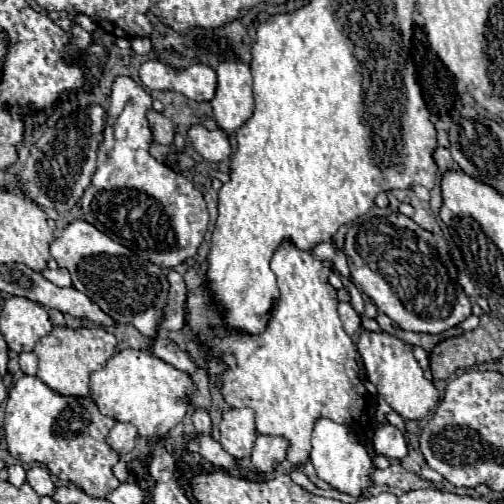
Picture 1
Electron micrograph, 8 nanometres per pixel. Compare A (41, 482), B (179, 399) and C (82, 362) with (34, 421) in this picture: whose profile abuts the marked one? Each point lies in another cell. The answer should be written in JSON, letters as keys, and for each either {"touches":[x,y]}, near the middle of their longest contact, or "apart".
{"A":{"touches":[47,468]},"B":{"touches":[100,411]},"C":{"touches":[56,392]}}

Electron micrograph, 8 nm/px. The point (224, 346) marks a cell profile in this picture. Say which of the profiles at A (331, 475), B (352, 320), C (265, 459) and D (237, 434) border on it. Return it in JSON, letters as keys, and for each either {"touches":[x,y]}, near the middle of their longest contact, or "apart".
{"A":{"touches":[334,421]},"B":{"touches":[341,321]},"C":{"touches":[278,437]},"D":{"touches":[253,414]}}

